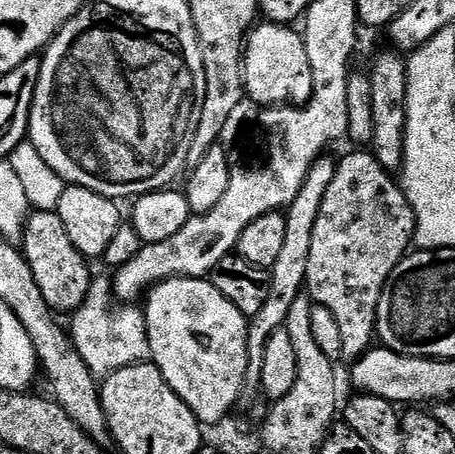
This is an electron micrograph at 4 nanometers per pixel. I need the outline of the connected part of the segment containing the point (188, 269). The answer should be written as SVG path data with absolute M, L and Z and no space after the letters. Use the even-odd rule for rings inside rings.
M274 151L272 163L266 171L230 173L234 181L229 181L227 192L220 197L220 202L214 210L210 210L205 216L191 218L180 232L167 241L145 244L140 253L132 261L128 261L128 265L113 272L113 294L119 300L122 298L123 304L130 305L136 303L136 300L139 302L151 287L164 279L209 276L216 265L237 248L240 233L252 221L270 211L287 208L294 201L303 181L298 179L298 183L294 183L290 175L294 175L294 171L286 171L286 167L282 167L282 163L274 159ZM270 171L274 171L274 179L266 179Z

